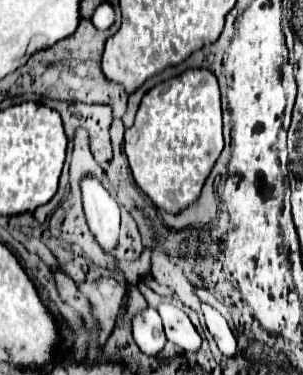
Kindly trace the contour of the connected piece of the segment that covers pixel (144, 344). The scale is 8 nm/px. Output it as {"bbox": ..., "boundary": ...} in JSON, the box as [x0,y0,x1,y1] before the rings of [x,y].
{"bbox":[133,308,167,356],"boundary":[[[147,308],[133,318],[133,338],[147,356],[157,356],[163,350],[167,336],[157,310]]]}

